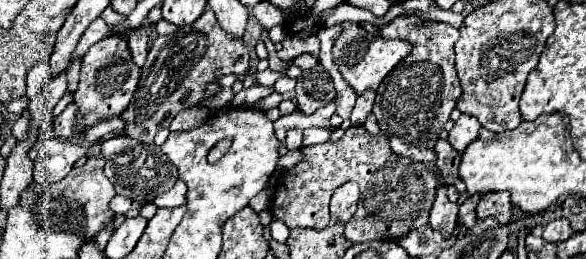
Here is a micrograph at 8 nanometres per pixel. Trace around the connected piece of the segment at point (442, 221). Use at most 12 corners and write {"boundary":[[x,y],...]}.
{"boundary":[[403,17],[379,35],[413,51],[377,89],[391,151],[439,177],[429,225],[451,237],[435,143],[461,95],[459,29]]}

